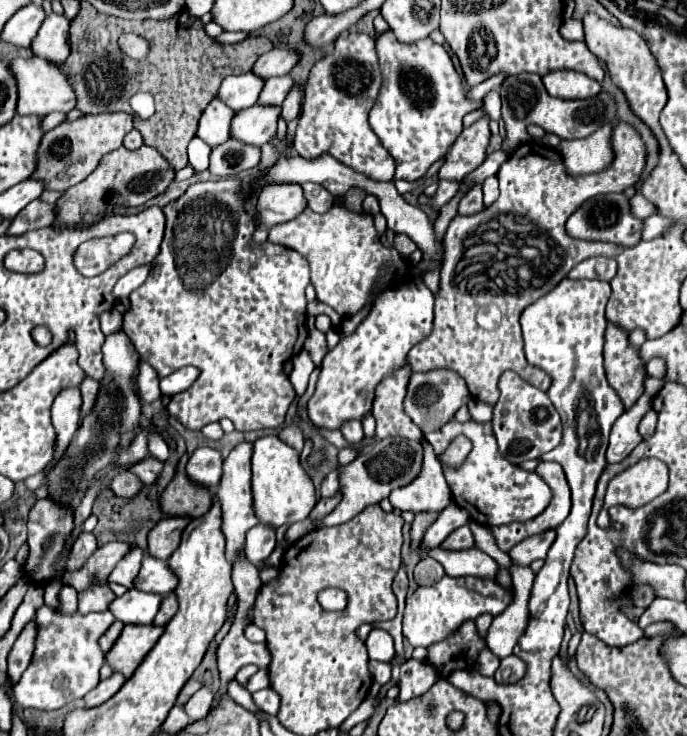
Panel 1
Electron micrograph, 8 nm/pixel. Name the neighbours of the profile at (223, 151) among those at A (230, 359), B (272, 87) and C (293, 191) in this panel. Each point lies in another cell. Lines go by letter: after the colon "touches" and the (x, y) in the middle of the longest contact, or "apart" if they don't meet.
A: touches (226, 177)
B: apart
C: apart

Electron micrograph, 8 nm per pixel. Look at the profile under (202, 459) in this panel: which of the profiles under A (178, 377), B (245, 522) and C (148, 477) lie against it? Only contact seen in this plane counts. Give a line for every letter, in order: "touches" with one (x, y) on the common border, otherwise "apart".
A: apart
B: touches (221, 474)
C: apart

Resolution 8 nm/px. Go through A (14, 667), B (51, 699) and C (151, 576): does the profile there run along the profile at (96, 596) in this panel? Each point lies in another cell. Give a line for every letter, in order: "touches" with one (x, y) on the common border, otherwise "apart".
A: apart
B: touches (91, 610)
C: apart

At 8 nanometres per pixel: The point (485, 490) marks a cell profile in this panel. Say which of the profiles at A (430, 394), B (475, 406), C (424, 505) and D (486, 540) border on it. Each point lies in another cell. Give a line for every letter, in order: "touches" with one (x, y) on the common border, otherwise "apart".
A: touches (439, 428)
B: touches (480, 420)
C: touches (446, 482)
D: touches (480, 523)

